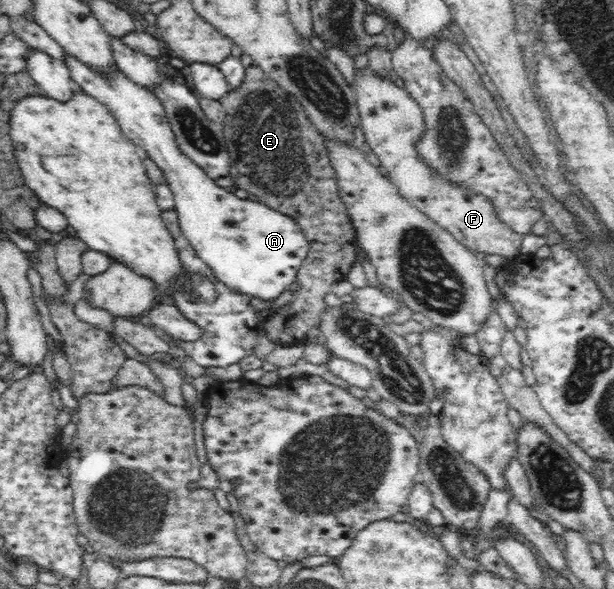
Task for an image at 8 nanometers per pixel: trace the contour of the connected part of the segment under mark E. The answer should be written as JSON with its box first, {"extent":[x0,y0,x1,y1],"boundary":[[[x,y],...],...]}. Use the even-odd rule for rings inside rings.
{"extent":[219,66,357,345],"boundary":[[[259,66],[248,67],[242,86],[225,95],[219,102],[224,105],[226,111],[222,125],[230,153],[230,174],[233,176],[234,184],[258,196],[262,204],[270,204],[270,208],[278,208],[276,211],[289,217],[294,216],[306,240],[310,241],[310,256],[306,256],[306,264],[302,264],[302,276],[298,276],[296,280],[298,289],[291,292],[285,301],[266,311],[261,322],[262,331],[270,342],[277,345],[302,343],[308,331],[317,328],[321,322],[321,313],[327,306],[324,296],[332,290],[332,284],[345,280],[350,268],[357,261],[356,232],[346,213],[346,205],[337,194],[336,173],[326,153],[328,148],[324,136],[315,128],[315,124],[311,122],[297,98],[280,88]]]}

